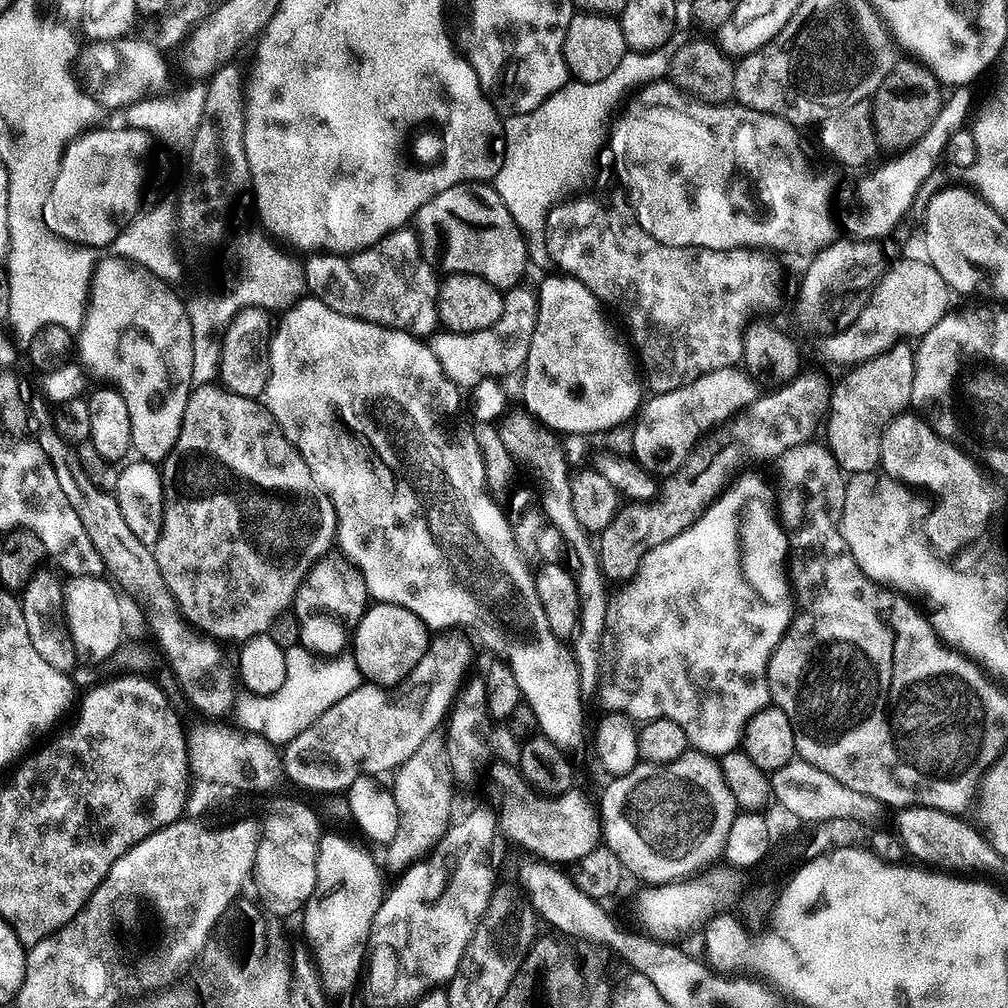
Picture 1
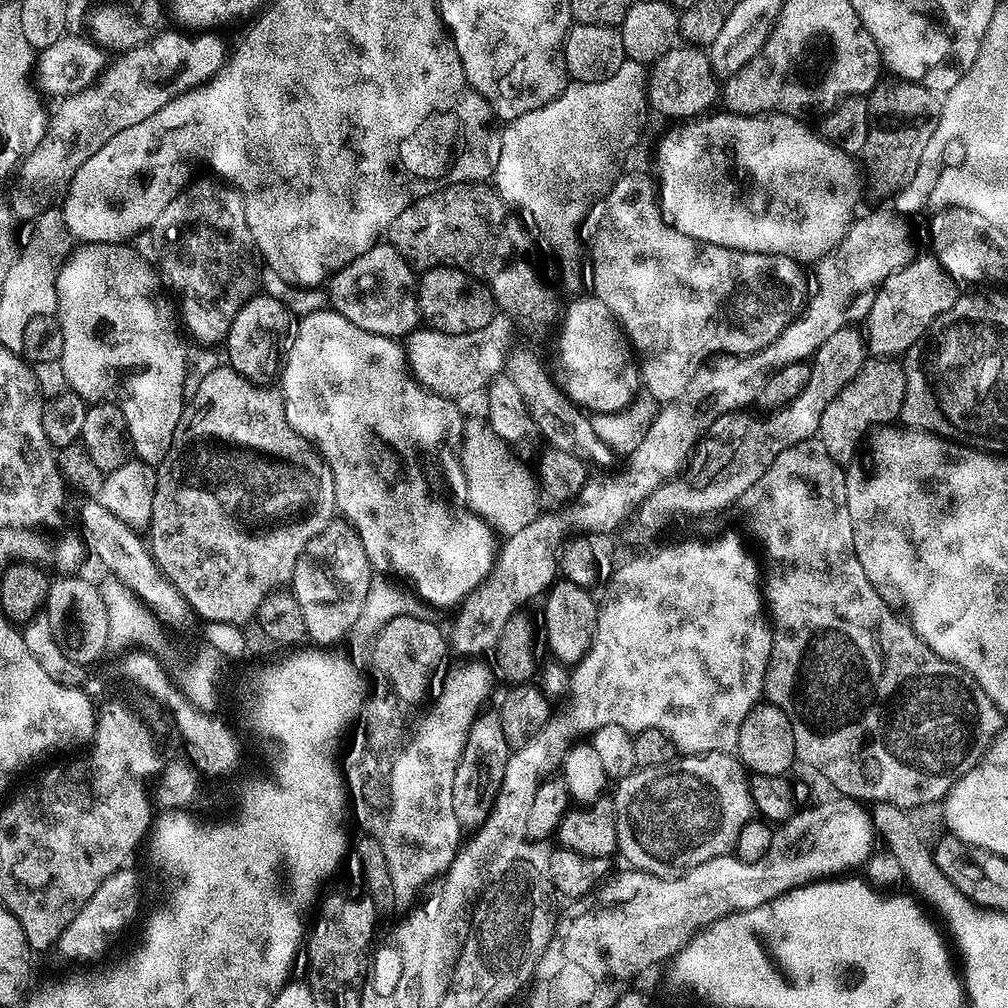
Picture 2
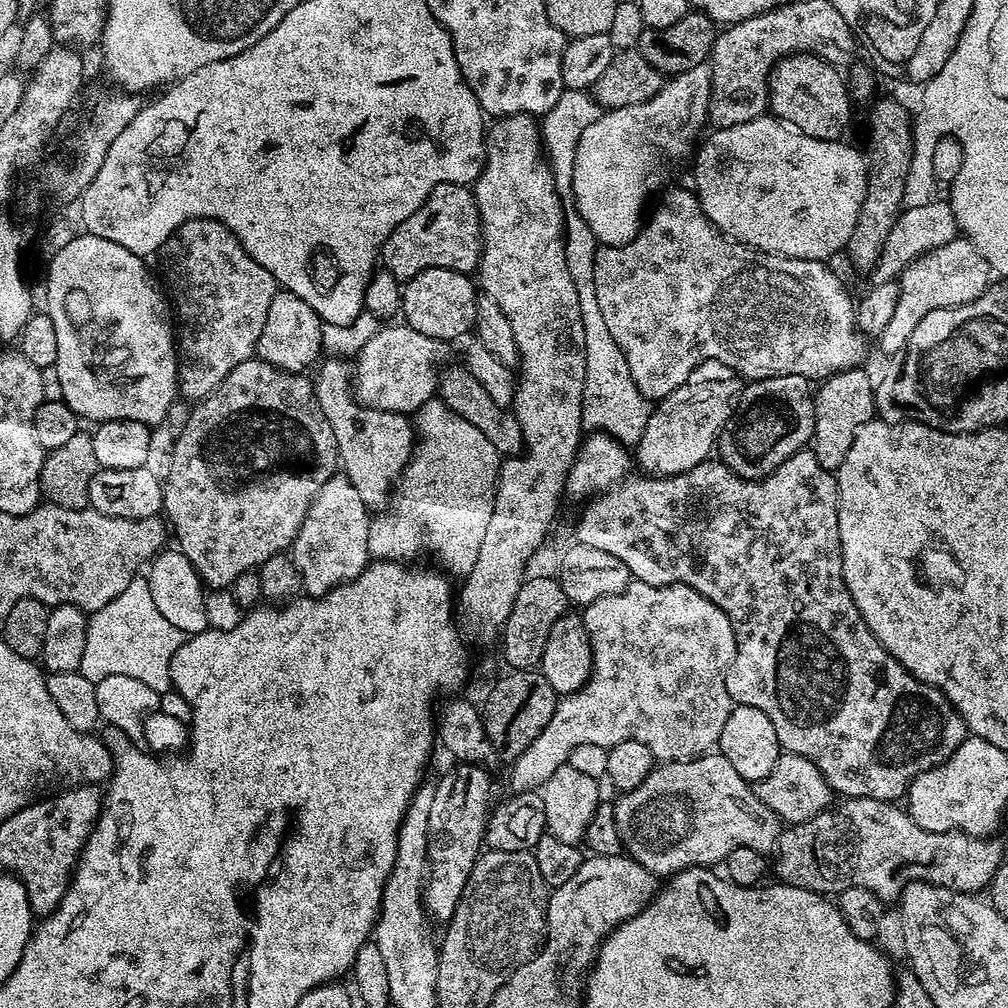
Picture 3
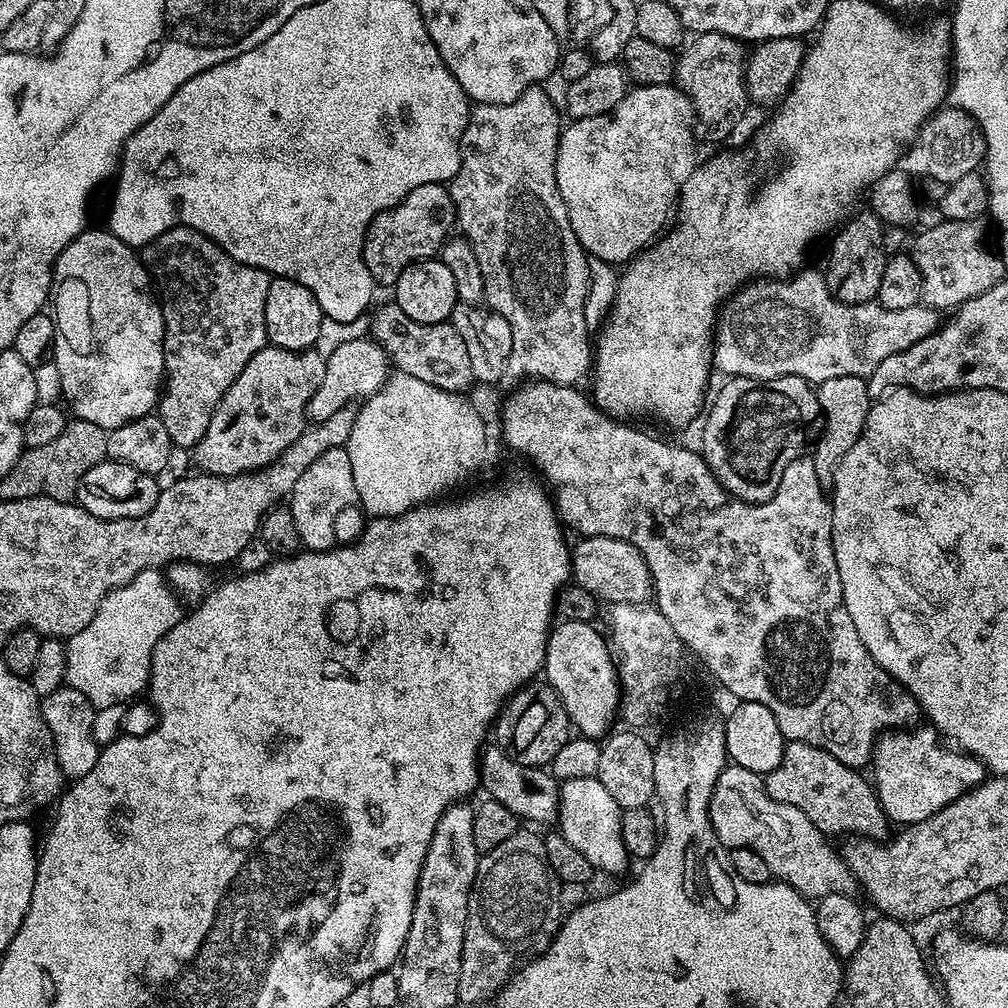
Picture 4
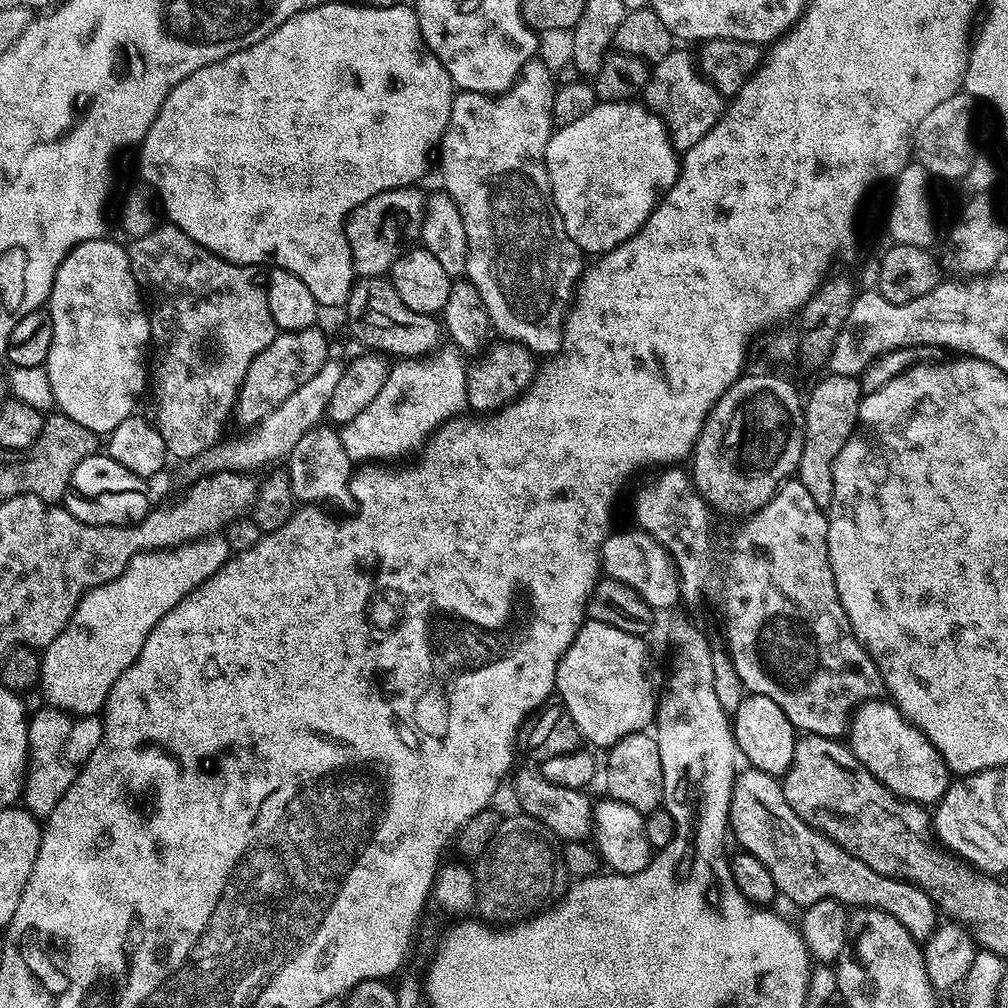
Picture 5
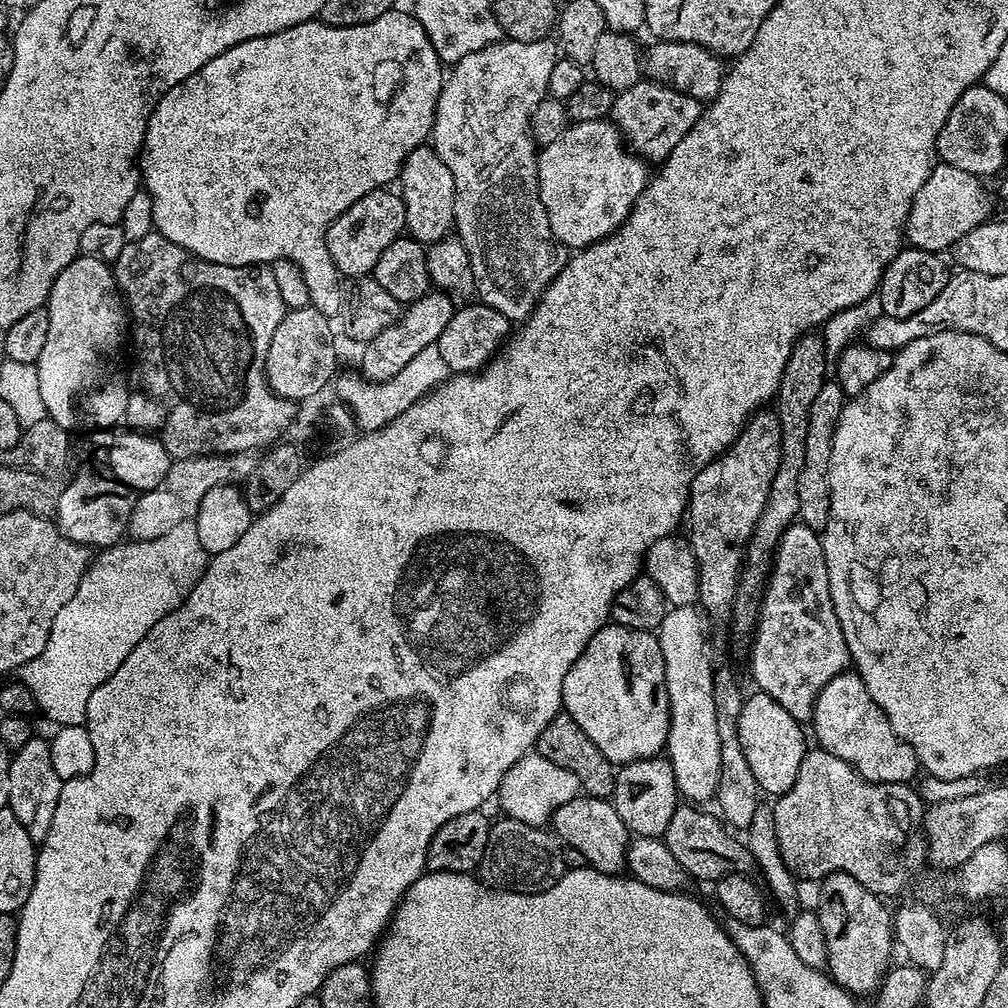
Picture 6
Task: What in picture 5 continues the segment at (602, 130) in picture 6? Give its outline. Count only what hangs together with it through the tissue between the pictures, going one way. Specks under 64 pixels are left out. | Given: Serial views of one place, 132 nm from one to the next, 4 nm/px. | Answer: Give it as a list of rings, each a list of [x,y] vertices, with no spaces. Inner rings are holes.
[[[618,101],[599,103],[570,126],[556,128],[546,146],[546,170],[552,197],[562,214],[566,234],[585,254],[603,254],[629,240],[650,218],[665,192],[674,186],[680,175],[680,160],[666,126],[643,103]]]

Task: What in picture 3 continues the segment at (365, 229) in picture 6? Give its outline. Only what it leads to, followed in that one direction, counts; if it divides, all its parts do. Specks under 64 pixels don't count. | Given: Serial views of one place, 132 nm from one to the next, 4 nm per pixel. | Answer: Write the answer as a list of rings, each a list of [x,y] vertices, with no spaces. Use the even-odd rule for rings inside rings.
[[[439,184],[425,198],[424,204],[410,218],[397,226],[384,240],[380,249],[379,259],[391,276],[401,282],[406,282],[412,276],[417,276],[427,268],[449,268],[455,272],[472,274],[477,271],[480,263],[480,214],[476,211],[476,199],[473,193],[463,184]]]

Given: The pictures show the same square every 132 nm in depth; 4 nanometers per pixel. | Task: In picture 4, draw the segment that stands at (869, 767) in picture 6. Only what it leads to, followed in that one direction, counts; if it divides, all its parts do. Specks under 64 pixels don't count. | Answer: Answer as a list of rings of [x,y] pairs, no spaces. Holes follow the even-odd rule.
[[[919,728],[889,730],[872,749],[870,772],[876,775],[876,797],[889,821],[900,824],[896,826],[917,824],[938,814],[938,810],[950,806],[950,802],[965,796],[986,779],[986,769],[975,756],[942,742],[935,728]]]

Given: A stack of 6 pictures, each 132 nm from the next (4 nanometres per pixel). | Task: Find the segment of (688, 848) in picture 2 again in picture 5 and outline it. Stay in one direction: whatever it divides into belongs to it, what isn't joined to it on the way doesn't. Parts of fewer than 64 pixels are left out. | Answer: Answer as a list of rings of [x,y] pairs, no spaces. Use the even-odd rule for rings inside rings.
[[[748,766],[737,775],[732,785],[728,806],[731,835],[736,835],[739,847],[748,852],[774,878],[777,893],[799,906],[823,900],[837,900],[840,904],[858,908],[881,908],[898,918],[902,926],[917,942],[923,942],[936,933],[938,909],[929,896],[916,884],[894,880],[870,870],[866,862],[854,858],[820,832],[815,832],[784,801],[784,785],[779,779],[762,770]]]

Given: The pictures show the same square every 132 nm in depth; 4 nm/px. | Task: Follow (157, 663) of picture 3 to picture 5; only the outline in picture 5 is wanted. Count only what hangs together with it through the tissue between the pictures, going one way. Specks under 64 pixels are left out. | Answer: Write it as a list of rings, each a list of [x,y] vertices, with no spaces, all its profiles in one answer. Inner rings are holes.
[[[209,534],[173,548],[139,552],[134,558],[130,558],[126,570],[122,570],[118,578],[92,588],[85,596],[80,597],[78,606],[62,634],[58,634],[58,638],[54,638],[54,642],[50,642],[50,646],[43,649],[38,685],[43,699],[51,707],[60,708],[76,718],[92,716],[95,712],[97,715],[103,709],[114,682],[118,682],[121,674],[138,658],[150,630],[154,630],[157,622],[167,612],[174,610],[174,606],[178,606],[178,602],[182,602],[186,594],[205,584],[225,564],[229,555],[230,549],[225,537],[220,534]]]

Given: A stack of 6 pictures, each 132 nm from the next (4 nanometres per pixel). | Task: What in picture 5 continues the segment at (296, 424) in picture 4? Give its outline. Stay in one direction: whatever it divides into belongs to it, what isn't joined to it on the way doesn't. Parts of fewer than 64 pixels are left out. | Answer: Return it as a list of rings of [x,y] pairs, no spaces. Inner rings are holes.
[[[320,326],[297,332],[280,332],[272,339],[270,346],[266,346],[266,350],[250,362],[250,370],[246,370],[246,378],[236,399],[235,419],[240,419],[244,426],[259,424],[266,414],[278,410],[278,406],[282,406],[282,402],[298,390],[298,386],[310,382],[310,378],[314,378],[314,374],[318,374],[329,359],[328,340]]]

